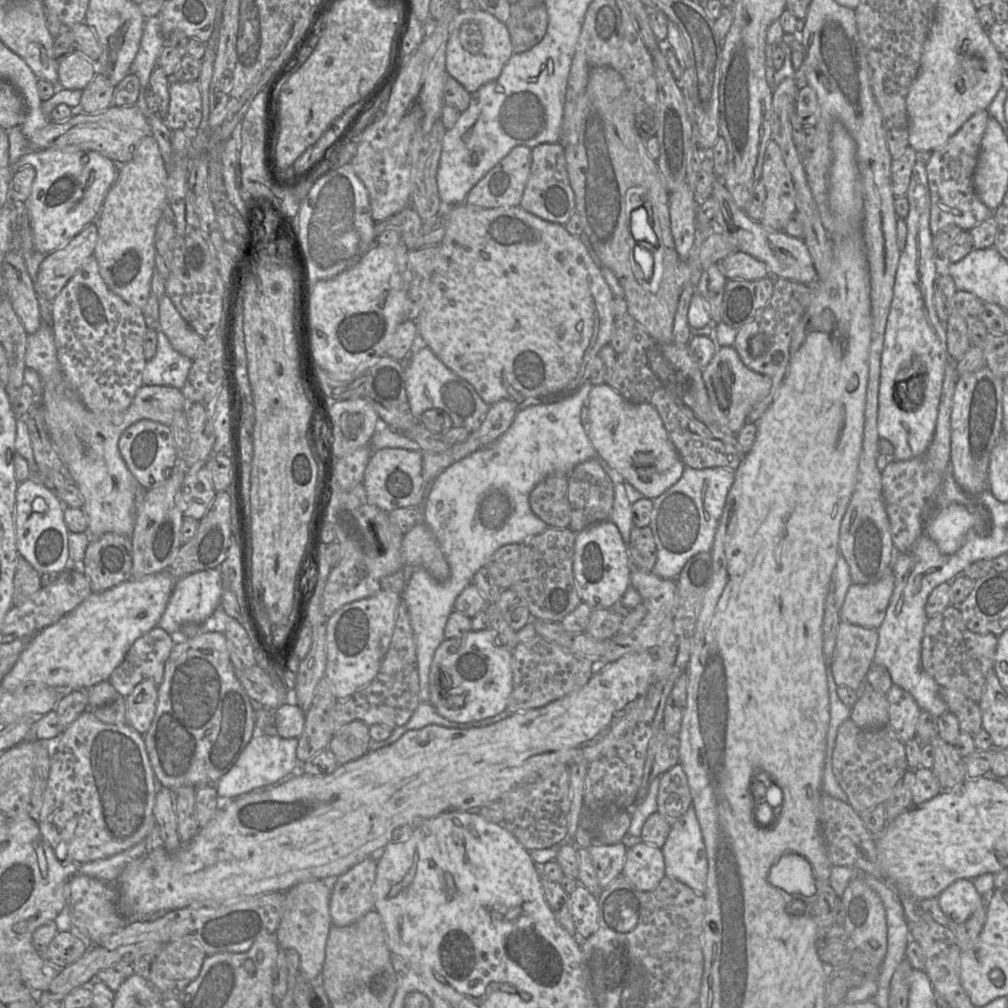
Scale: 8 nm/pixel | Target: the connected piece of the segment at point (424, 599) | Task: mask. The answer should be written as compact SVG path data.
M586 382L576 394L564 400L518 409L509 429L495 442L450 465L432 483L427 483L422 514L450 566L450 576L440 583L425 569L419 568L412 573L400 595L406 603L414 632L420 704L409 721L393 729L387 739L372 741L369 751L389 746L406 732L428 725L470 729L492 725L513 714L505 709L483 720L468 723L449 721L430 702L429 673L434 653L445 639L444 630L448 617L454 610L454 603L461 592L473 583L476 572L486 567L490 557L500 547L522 544L548 528L534 514L529 504L529 494L539 482L554 473L569 475L576 465L589 459L598 459L614 485L614 503L609 521L618 527L628 547L634 524L631 503L624 486L625 479L599 456L581 423L581 409L586 406L592 387L590 382Z

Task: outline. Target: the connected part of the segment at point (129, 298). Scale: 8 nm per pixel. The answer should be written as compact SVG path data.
M152 135L144 137L138 144L132 159L118 166L118 176L107 193L96 221L97 242L94 256L99 272L107 287L129 304L143 309L150 295L150 281L154 271L154 237L157 223L167 200L167 165L164 162L158 143Z

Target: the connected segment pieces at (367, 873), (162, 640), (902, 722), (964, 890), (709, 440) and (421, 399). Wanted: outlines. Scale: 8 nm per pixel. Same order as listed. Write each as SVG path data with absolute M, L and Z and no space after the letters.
M366 858L332 881L330 916L332 925L348 926L375 909L373 885L377 861Z
M163 629L150 630L132 644L108 681L122 697L129 696L136 685L147 679L159 686L174 645L174 639Z
M893 684L886 694L889 703L889 725L898 739L905 744L916 735L921 709L915 698L906 690Z
M958 879L940 893L938 902L950 926L956 926L985 904L985 897L978 893L972 880Z
M636 322L626 350L617 355L606 384L633 403L651 404L685 467L706 469L722 467L734 472L745 457L736 435L720 426L714 416L700 368L690 357L687 345L662 343L651 337Z
M427 346L410 353L404 361L404 382L412 415L418 419L428 409L440 409L447 413L454 427L465 427L470 432L477 430L485 420L489 407L465 379L458 376L441 362Z

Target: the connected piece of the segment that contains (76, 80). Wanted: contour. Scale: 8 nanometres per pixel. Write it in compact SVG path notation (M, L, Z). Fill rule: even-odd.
M73 51L59 59L57 72L58 88L83 91L97 74L97 67L96 62L90 61L78 51Z

